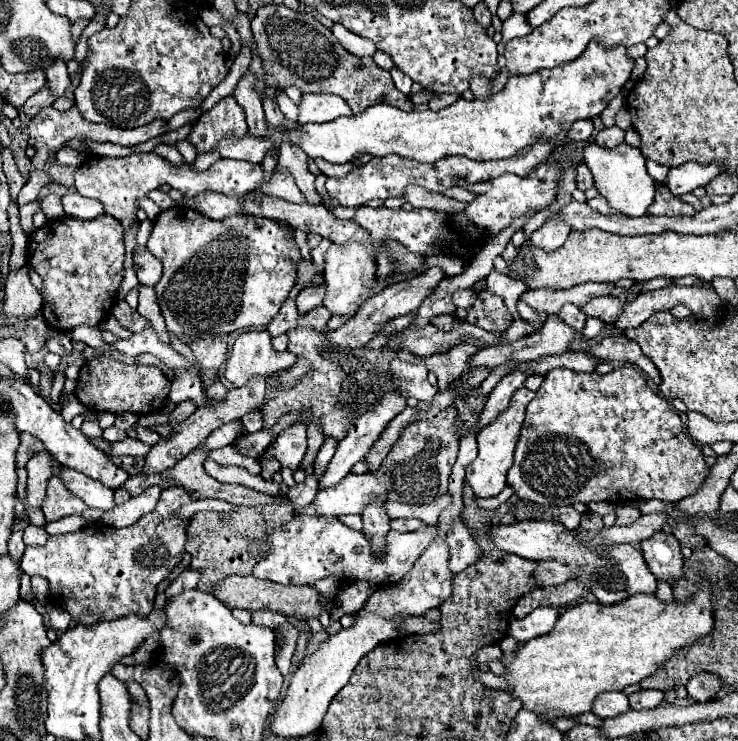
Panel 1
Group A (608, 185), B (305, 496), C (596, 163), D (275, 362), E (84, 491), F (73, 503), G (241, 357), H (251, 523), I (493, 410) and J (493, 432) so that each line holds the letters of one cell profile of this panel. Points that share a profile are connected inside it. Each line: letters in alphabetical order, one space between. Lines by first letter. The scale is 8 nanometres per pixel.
A C
B
D G
E
F
H
I
J

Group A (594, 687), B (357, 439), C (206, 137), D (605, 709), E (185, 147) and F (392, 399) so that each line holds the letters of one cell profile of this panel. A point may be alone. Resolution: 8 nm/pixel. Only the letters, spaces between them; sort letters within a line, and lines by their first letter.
A
B F
C
D
E

